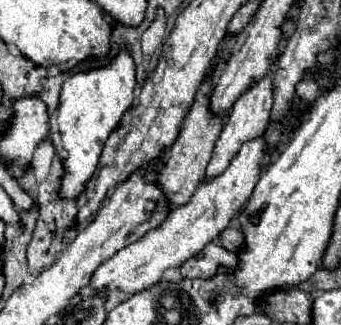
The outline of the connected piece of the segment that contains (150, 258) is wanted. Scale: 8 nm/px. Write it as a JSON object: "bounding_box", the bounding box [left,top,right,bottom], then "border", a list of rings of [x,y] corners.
{"bounding_box":[91,136,277,296],"border":[[[263,136],[245,142],[227,166],[227,170],[213,178],[205,176],[191,200],[179,208],[173,208],[167,220],[157,230],[147,232],[143,238],[125,246],[113,258],[103,262],[91,276],[91,290],[99,296],[109,294],[111,290],[125,290],[125,294],[135,294],[157,284],[165,270],[179,268],[185,260],[199,254],[205,248],[205,244],[215,240],[221,234],[221,230],[231,224],[235,214],[241,212],[259,176],[265,172],[265,168],[277,154],[271,152],[271,156],[263,156],[263,148],[267,148],[267,144],[263,144]]]}

